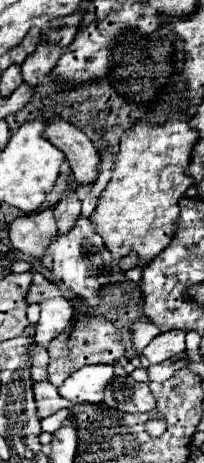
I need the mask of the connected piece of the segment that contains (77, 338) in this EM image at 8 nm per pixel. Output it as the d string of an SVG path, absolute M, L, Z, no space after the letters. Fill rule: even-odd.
M77 313L69 325L67 331L63 331L61 335L57 335L51 343L49 343L49 381L55 385L55 387L61 387L61 383L71 375L75 373L77 369L81 369L83 365L93 365L93 363L109 363L109 365L115 365L115 367L125 367L129 363L127 359L127 351L125 351L125 345L121 341L121 333L117 329L117 325L103 317L103 315L97 315L97 317L87 317L85 313ZM79 319L87 319L87 327L89 329L81 329L81 323Z

